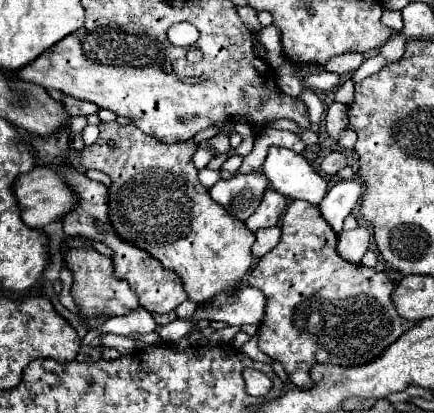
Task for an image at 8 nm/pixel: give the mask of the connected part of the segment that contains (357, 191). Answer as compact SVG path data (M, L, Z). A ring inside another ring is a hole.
M359 178L341 180L327 192L323 202L319 204L323 218L337 234L343 230L343 220L359 206L363 194L365 194L363 180L359 180Z

